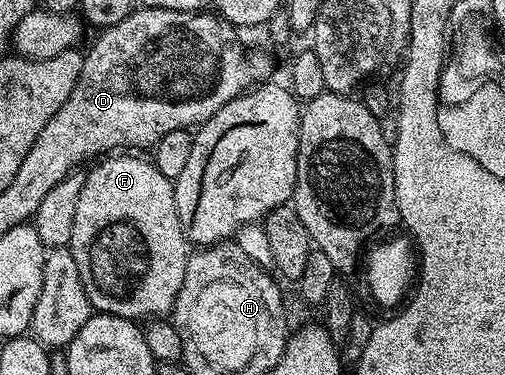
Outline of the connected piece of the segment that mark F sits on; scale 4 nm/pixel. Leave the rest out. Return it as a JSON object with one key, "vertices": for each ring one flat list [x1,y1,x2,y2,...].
{"vertices":[[112,154,96,162,101,164,91,165,93,168,84,176,82,194,78,194,78,206,74,206,70,245,93,309,133,322,140,322,143,316,160,318,171,313,190,255,190,245,184,238,184,227,180,225,174,202,173,181,161,174,151,159,144,157,143,160,140,156,143,155]]}

